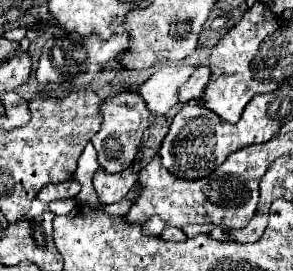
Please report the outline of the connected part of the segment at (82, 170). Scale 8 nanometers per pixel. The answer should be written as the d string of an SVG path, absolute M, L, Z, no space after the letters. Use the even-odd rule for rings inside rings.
M87 143L81 159L79 159L79 165L77 165L77 171L75 171L75 179L81 183L81 193L79 195L89 195L89 199L95 195L95 189L93 189L93 173L99 169L99 163L97 163L97 151L91 143Z

